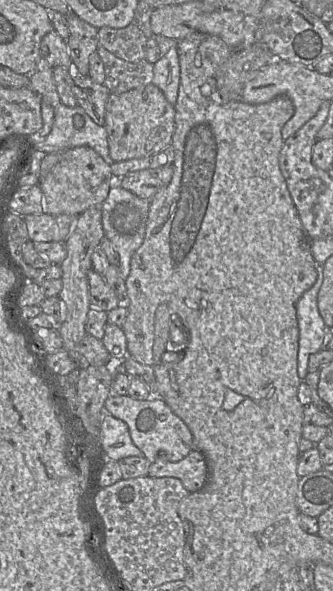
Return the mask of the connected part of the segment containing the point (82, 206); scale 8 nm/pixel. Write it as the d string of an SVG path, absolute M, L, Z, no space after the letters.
M78 146L60 153L57 164L40 179L44 197L44 213L54 217L61 214L80 215L93 206L101 206L108 196L115 177L110 165L92 148Z

